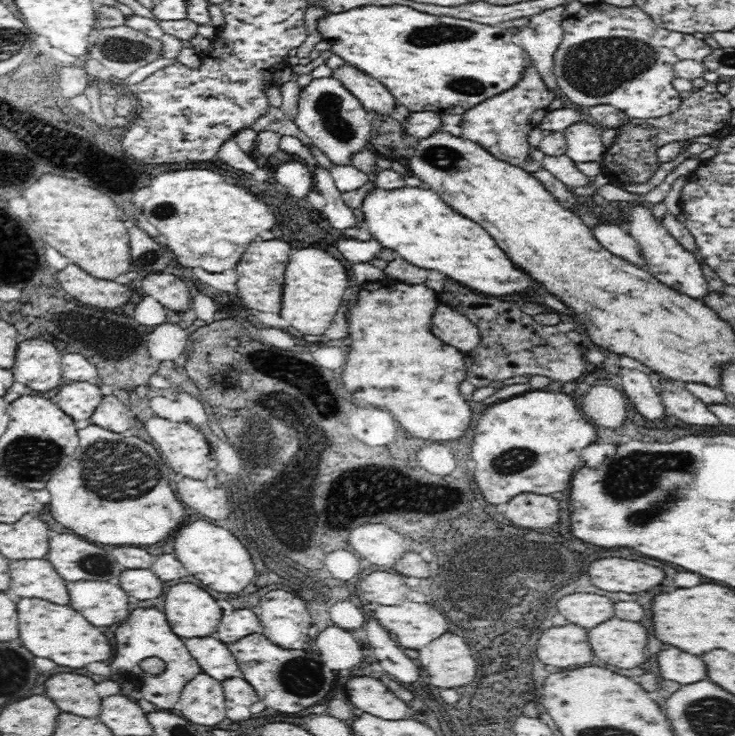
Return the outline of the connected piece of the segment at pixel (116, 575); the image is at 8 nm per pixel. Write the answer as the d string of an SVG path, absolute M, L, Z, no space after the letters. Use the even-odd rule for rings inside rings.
M52 534L50 536L50 552L46 558L54 564L56 572L66 580L66 582L78 582L78 580L102 580L102 582L120 582L120 574L126 570L116 558L112 548L108 546L98 546L92 544L78 534Z

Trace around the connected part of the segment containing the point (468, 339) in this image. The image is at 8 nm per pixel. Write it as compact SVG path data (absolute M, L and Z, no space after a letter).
M440 304L432 316L432 332L438 340L446 346L458 348L460 352L468 354L480 344L480 330L476 324L466 320L460 312Z

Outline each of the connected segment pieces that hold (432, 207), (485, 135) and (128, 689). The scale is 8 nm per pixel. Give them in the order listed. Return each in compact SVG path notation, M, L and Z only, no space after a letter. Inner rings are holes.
M376 186L364 196L360 210L366 218L362 226L380 242L380 246L396 250L398 256L412 266L438 270L446 274L450 282L454 280L488 296L510 296L512 292L534 294L534 290L538 290L538 282L510 264L510 258L478 224L454 212L434 190L408 186L384 190Z
M530 62L530 68L524 72L526 74L520 80L520 84L514 84L512 90L498 94L486 102L478 104L476 108L468 110L460 122L460 126L464 130L462 138L484 146L498 160L504 160L518 168L524 166L526 162L530 162L532 146L528 144L528 134L540 126L544 116L550 112L550 104L556 100L554 92L550 92L550 88L546 88L546 84L540 76L540 70L532 62Z
M156 608L132 610L132 614L128 616L128 622L122 622L116 628L114 638L116 638L116 652L110 662L110 678L120 684L120 694L130 700L144 698L154 706L158 706L158 710L172 712L174 708L178 708L186 682L202 674L202 666L198 664L198 660L188 654L182 640L174 634L172 626L168 626L168 616L164 616ZM152 656L162 658L166 662L166 670L158 676L148 676L140 668L140 662Z

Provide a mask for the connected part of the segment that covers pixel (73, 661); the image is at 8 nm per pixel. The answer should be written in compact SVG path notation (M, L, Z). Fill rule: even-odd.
M22 598L18 602L20 618L20 640L38 658L50 658L58 666L84 668L92 662L104 662L112 654L112 644L98 632L96 626L84 620L84 616L70 606L52 604L42 598Z

